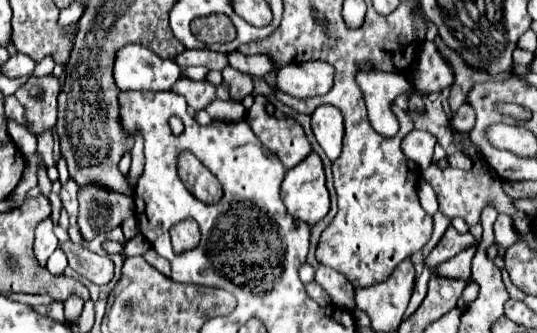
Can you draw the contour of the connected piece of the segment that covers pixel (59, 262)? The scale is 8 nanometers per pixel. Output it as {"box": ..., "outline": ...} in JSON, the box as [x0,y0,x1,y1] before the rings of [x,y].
{"box":[46,248,68,274],"outline":[[[56,248],[56,252],[48,258],[48,264],[46,268],[52,272],[52,274],[64,274],[64,268],[68,266],[68,260],[64,256],[64,250],[62,248]]]}

